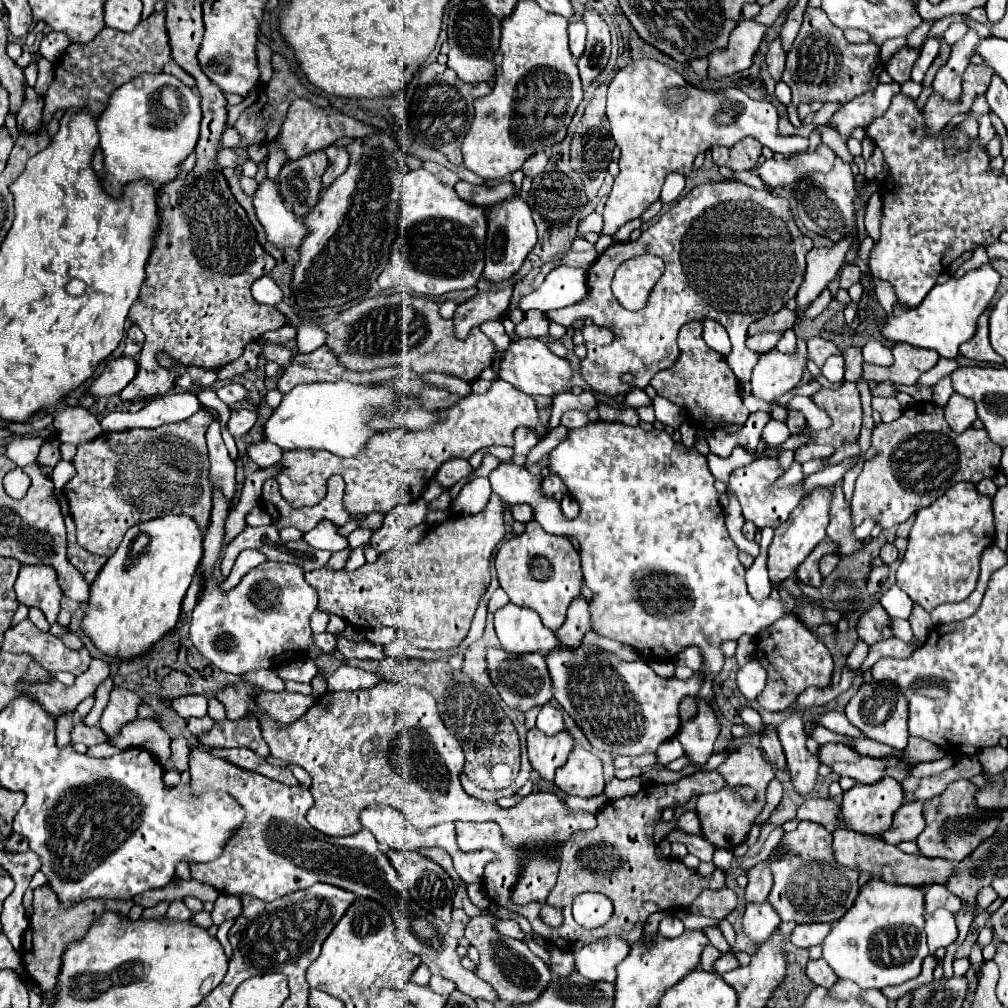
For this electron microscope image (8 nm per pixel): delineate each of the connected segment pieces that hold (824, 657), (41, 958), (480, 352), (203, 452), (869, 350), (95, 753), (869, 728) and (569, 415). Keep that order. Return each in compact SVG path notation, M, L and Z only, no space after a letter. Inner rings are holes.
M787 614L777 624L767 628L767 634L761 632L757 638L757 662L767 670L767 686L759 694L757 702L765 710L785 710L793 706L797 692L803 692L809 686L829 686L833 672L833 658L823 642L805 628L795 614Z
M45 884L35 888L35 900L33 900L33 916L29 920L29 928L25 932L23 938L23 948L21 948L21 956L23 956L23 964L27 968L27 972L31 974L31 978L47 992L51 992L57 986L57 974L61 972L61 956L65 954L65 946L83 940L85 932L89 930L89 924L93 924L93 920L97 920L97 916L105 914L107 910L113 910L121 916L127 916L131 906L135 902L133 900L125 900L125 902L117 902L117 900L83 900L71 908L63 908L55 896L55 892Z
M413 294L361 300L353 308L341 312L337 320L329 322L327 332L327 346L349 370L359 372L403 366L415 372L449 372L465 382L473 382L493 358L493 344L479 328L473 328L465 340L457 340L457 336L453 336L453 320L441 318L439 304Z
M201 410L183 422L153 430L107 432L79 446L73 458L77 474L63 488L69 514L77 526L77 542L93 554L111 556L131 526L167 514L193 516L199 528L205 528L209 524L213 490L207 474L209 460L205 444L205 430L211 422L213 414ZM179 462L199 462L199 476L179 470Z
M869 340L863 346L863 358L869 364L875 362L879 366L889 366L891 364L891 350L883 342L879 342L879 340Z
M99 744L99 746L91 746L87 750L87 755L95 758L107 758L113 756L113 754L117 754L117 752L121 752L121 750L117 750L115 746L111 746L111 744Z
M867 682L845 706L845 714L853 726L857 726L867 738L893 746L895 750L905 750L907 746L907 702L903 694L891 682Z
M567 410L561 416L561 426L565 428L581 428L585 424L589 424L589 416L587 412L581 412L581 410Z

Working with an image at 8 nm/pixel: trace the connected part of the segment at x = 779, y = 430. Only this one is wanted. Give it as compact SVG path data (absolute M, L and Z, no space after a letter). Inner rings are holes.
M769 420L767 424L765 424L765 428L763 428L763 440L767 442L767 444L771 444L771 446L777 446L777 444L783 444L787 438L789 438L789 428L787 428L787 424L783 424L783 422L777 422L777 420Z

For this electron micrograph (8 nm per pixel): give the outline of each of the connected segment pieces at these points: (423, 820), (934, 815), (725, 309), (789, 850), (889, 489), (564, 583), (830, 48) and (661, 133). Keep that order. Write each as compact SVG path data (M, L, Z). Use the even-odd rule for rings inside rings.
M239 682L239 684L233 684L233 686L227 686L223 692L217 694L217 700L225 704L227 708L227 718L229 720L241 720L241 716L245 716L245 712L249 712L249 704L253 704L253 716L259 720L259 728L263 732L263 738L265 742L269 744L271 748L271 754L277 756L277 758L283 758L285 762L293 762L293 764L299 764L303 766L311 778L313 778L313 784L311 784L311 794L313 794L313 808L307 812L307 820L313 828L317 828L319 832L327 834L327 836L351 836L351 834L357 834L361 830L361 822L359 822L359 814L363 808L371 806L371 804L389 804L397 810L401 810L405 814L405 818L417 826L417 828L429 828L429 826L435 826L439 822L451 822L451 820L497 820L497 816L501 816L501 808L497 804L487 804L487 802L481 802L481 800L475 800L471 796L465 794L465 790L461 788L461 782L459 782L459 774L461 774L461 768L463 768L463 750L461 750L461 744L457 742L457 738L445 728L445 724L441 722L439 718L439 712L437 712L437 706L435 706L435 698L423 690L423 688L417 688L417 686L411 686L407 682L397 682L397 684L391 684L391 682L381 682L379 684L379 690L359 690L359 692L325 692L323 696L319 696L315 700L315 704L303 714L299 716L295 722L287 724L287 726L279 726L279 722L275 722L269 714L257 714L257 696L263 694L263 690L259 686L253 686L249 682Z
M957 780L949 784L949 788L943 794L925 802L927 826L915 840L923 856L961 862L965 860L965 856L969 856L969 852L973 852L973 848L977 848L977 844L993 836L993 832L997 830L1001 812L999 810L989 812L979 808L975 802L975 792L979 792L979 786L975 786L969 780Z
M707 182L693 188L655 224L643 230L637 242L611 244L603 254L599 254L599 258L587 272L587 296L569 308L549 310L545 312L545 316L549 322L557 322L563 326L569 326L569 322L573 320L591 318L595 324L603 324L615 334L615 340L607 346L587 344L587 356L585 360L581 360L581 374L587 380L587 384L593 390L609 396L627 394L631 392L631 388L645 388L659 370L671 368L679 358L679 346L677 346L679 328L691 320L705 320L705 318L713 318L727 328L732 350L726 356L726 361L739 382L749 382L751 370L757 364L757 354L751 352L745 344L747 326L763 318L765 314L781 310L791 298L795 298L797 288L805 276L805 256L811 248L813 248L811 238L803 236L795 226L789 202L785 198L773 196L767 190L755 190L739 182ZM647 252L659 254L659 258L665 262L665 272L651 290L645 310L625 312L621 310L609 288L613 272L621 262ZM625 372L631 372L635 376L631 384L623 384L619 380L621 374Z
M799 822L797 830L787 832L785 840L779 844L779 852L771 858L769 868L775 882L769 892L769 904L783 922L837 922L853 906L859 894L859 874L833 860L831 832L821 824Z
M917 402L895 422L875 426L871 448L877 454L865 462L851 498L855 526L867 516L875 518L883 528L897 526L921 508L933 504L933 500L945 494L953 484L977 484L983 478L993 478L1001 470L1001 446L989 440L985 428L969 428L963 434L955 434L945 420L943 408L933 406L933 402Z
M535 520L525 526L523 534L501 544L495 554L495 570L499 584L509 594L511 602L535 610L551 630L563 626L569 602L581 596L583 574L577 550L567 538L547 534Z
M807 8L803 26L793 42L793 48L787 54L783 82L787 82L793 90L793 106L799 106L801 102L811 98L843 104L853 100L855 96L875 90L881 70L883 64L879 58L879 48L875 44L849 44L843 32L829 22L827 14L821 8Z
M651 58L635 60L621 68L613 82L609 84L609 96L607 96L607 118L611 124L611 134L621 148L619 158L619 176L615 178L613 190L605 202L603 208L603 230L601 234L613 236L617 228L621 228L625 222L639 218L657 198L663 186L663 180L669 172L679 172L683 176L691 174L693 160L713 148L715 144L733 146L745 136L757 138L761 144L769 146L773 152L779 154L791 154L797 150L807 150L809 138L805 136L779 136L777 134L777 110L769 102L751 100L745 92L727 86L721 90L705 90L689 84L677 70L669 68L667 64L661 64Z

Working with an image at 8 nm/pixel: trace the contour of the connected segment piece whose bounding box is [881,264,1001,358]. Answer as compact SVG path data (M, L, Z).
M991 264L969 270L961 278L951 276L945 284L935 284L929 296L925 296L925 300L917 308L907 310L895 306L893 308L895 316L889 316L887 324L881 330L889 340L907 342L919 348L931 348L939 352L941 357L955 358L959 354L959 346L975 336L977 320L989 308L999 288L999 282L1001 282L1001 274Z

